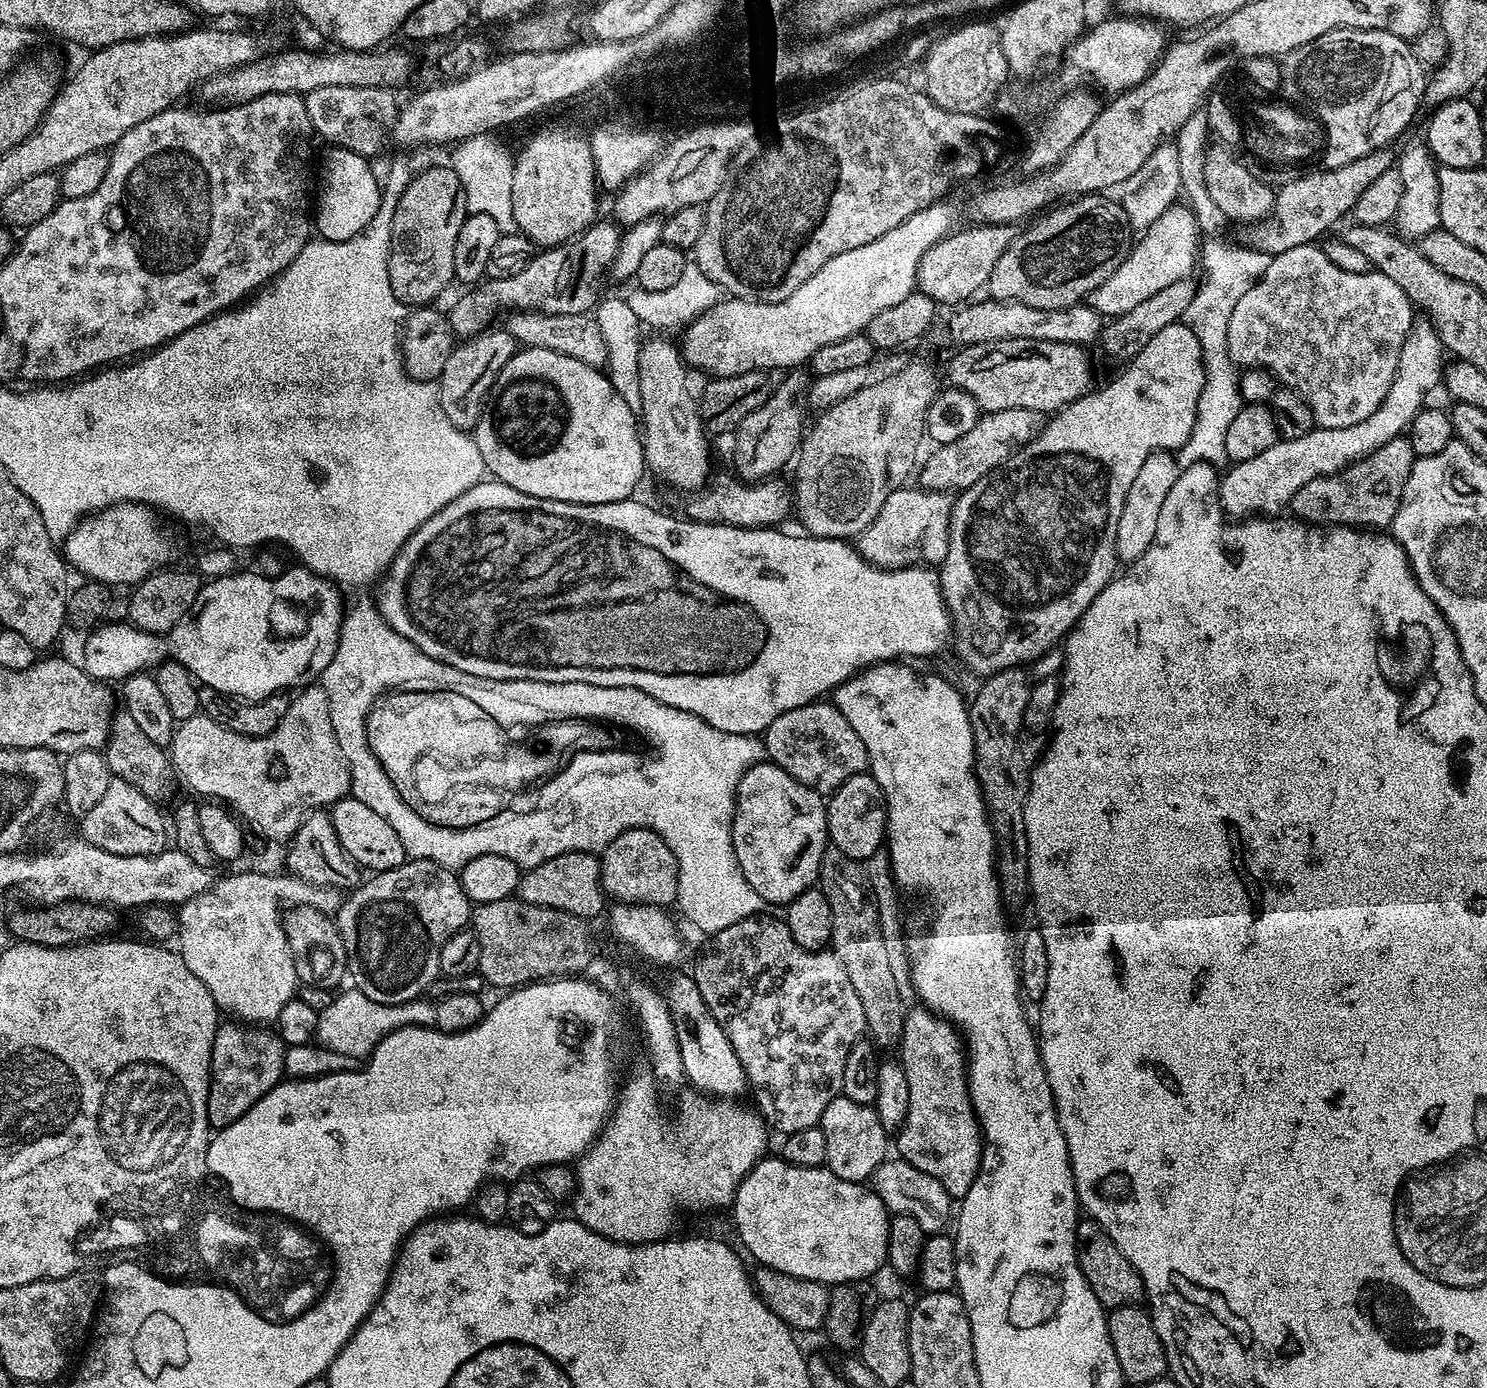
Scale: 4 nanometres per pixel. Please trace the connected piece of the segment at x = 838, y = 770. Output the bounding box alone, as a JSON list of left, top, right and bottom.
[762,702,868,794]

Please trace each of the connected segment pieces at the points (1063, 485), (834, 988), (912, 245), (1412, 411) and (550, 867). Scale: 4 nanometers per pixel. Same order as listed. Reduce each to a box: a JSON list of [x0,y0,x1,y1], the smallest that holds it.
[[939,322,1204,678],[694,914,866,1134],[682,202,956,377],[1220,318,1446,518],[518,852,606,918]]

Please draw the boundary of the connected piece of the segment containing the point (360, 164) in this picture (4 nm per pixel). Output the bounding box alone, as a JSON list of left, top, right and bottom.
[314,146,382,244]

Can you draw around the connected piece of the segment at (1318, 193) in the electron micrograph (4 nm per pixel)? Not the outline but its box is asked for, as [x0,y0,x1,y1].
[1244,148,1394,256]

